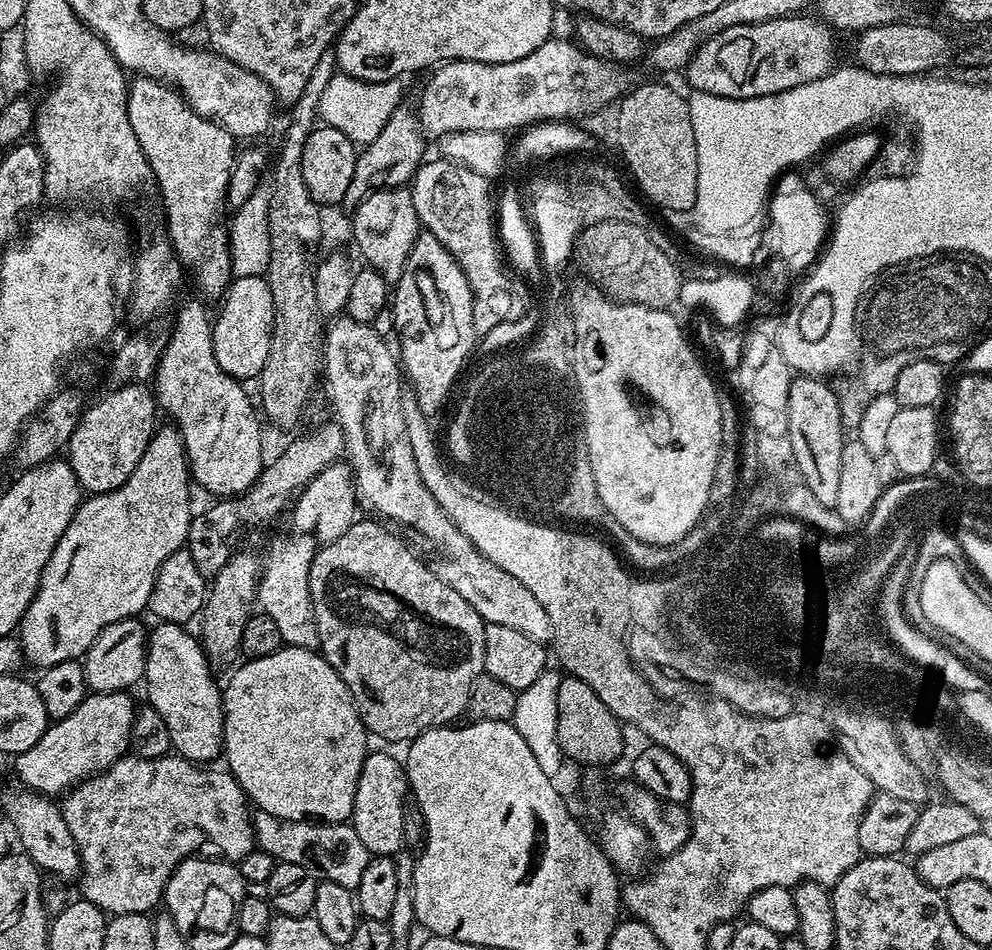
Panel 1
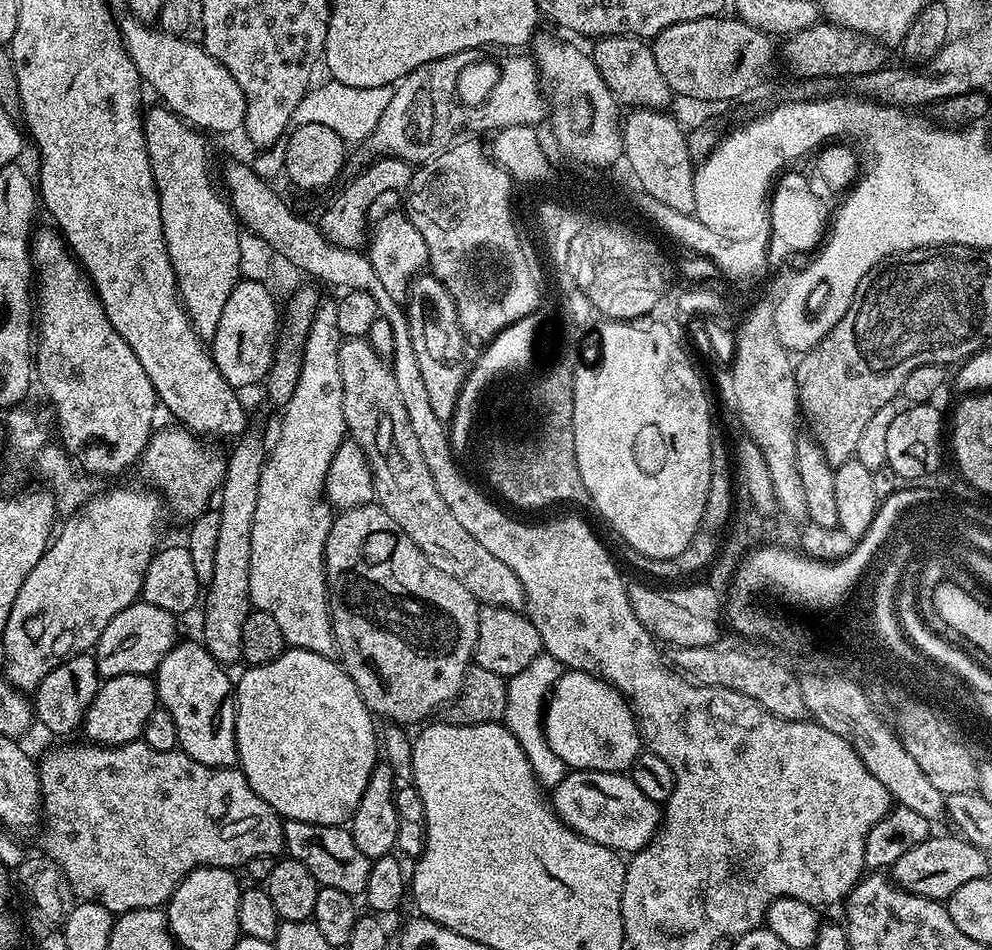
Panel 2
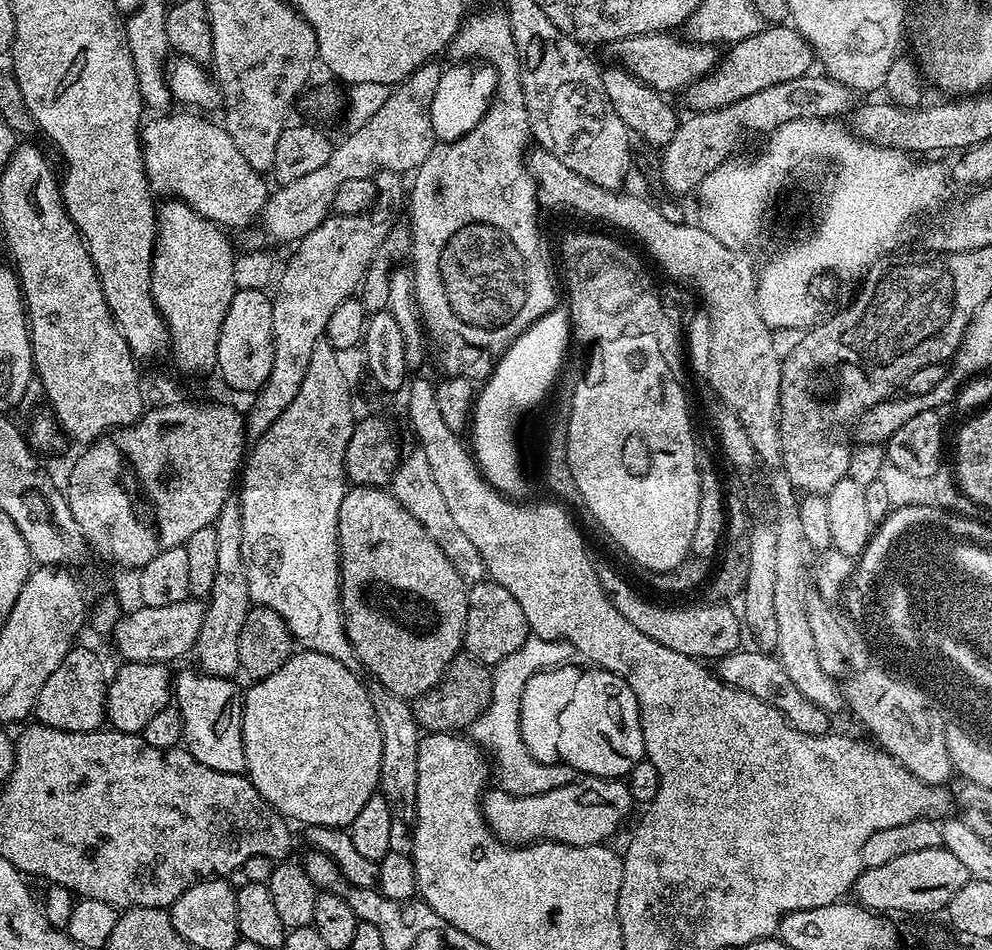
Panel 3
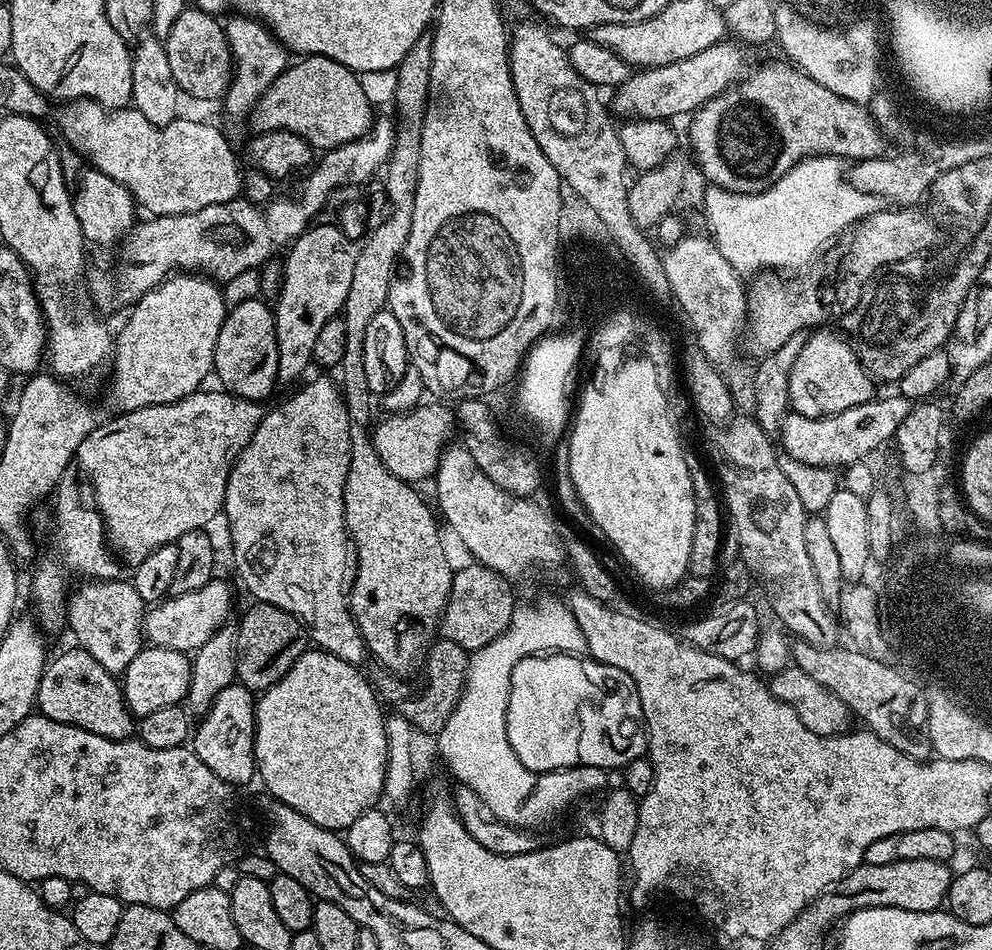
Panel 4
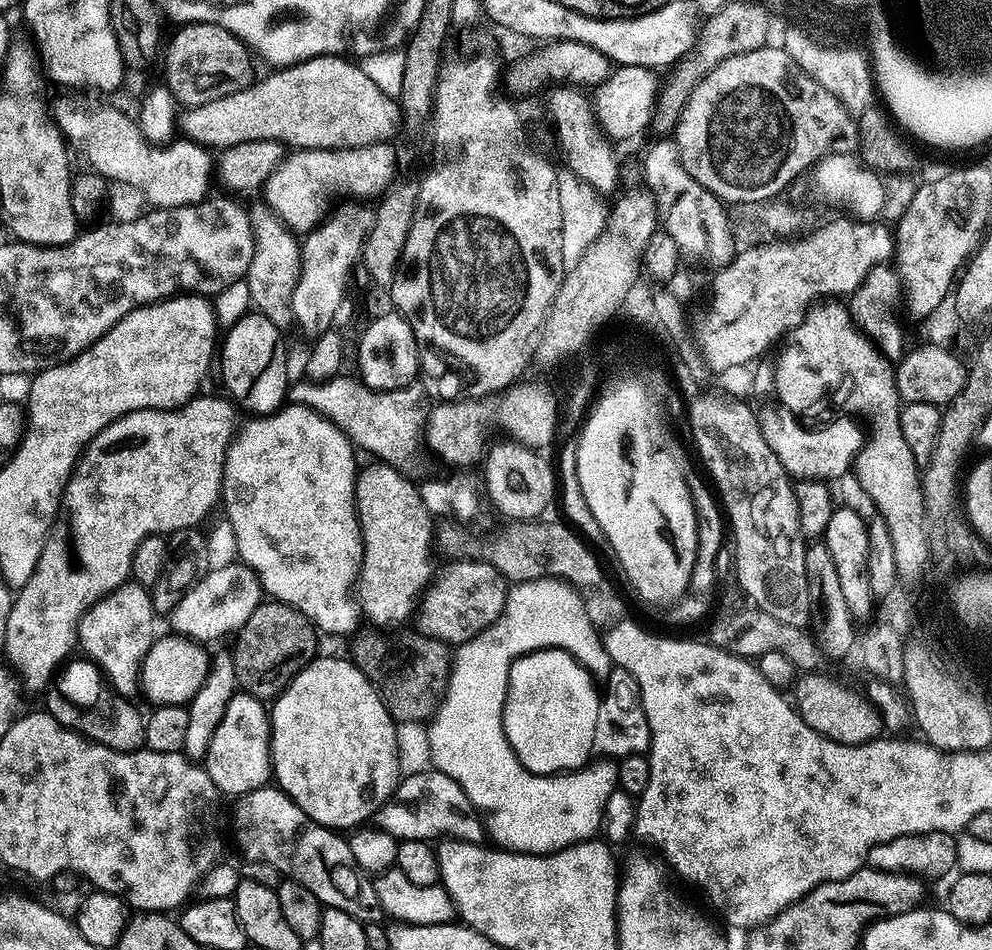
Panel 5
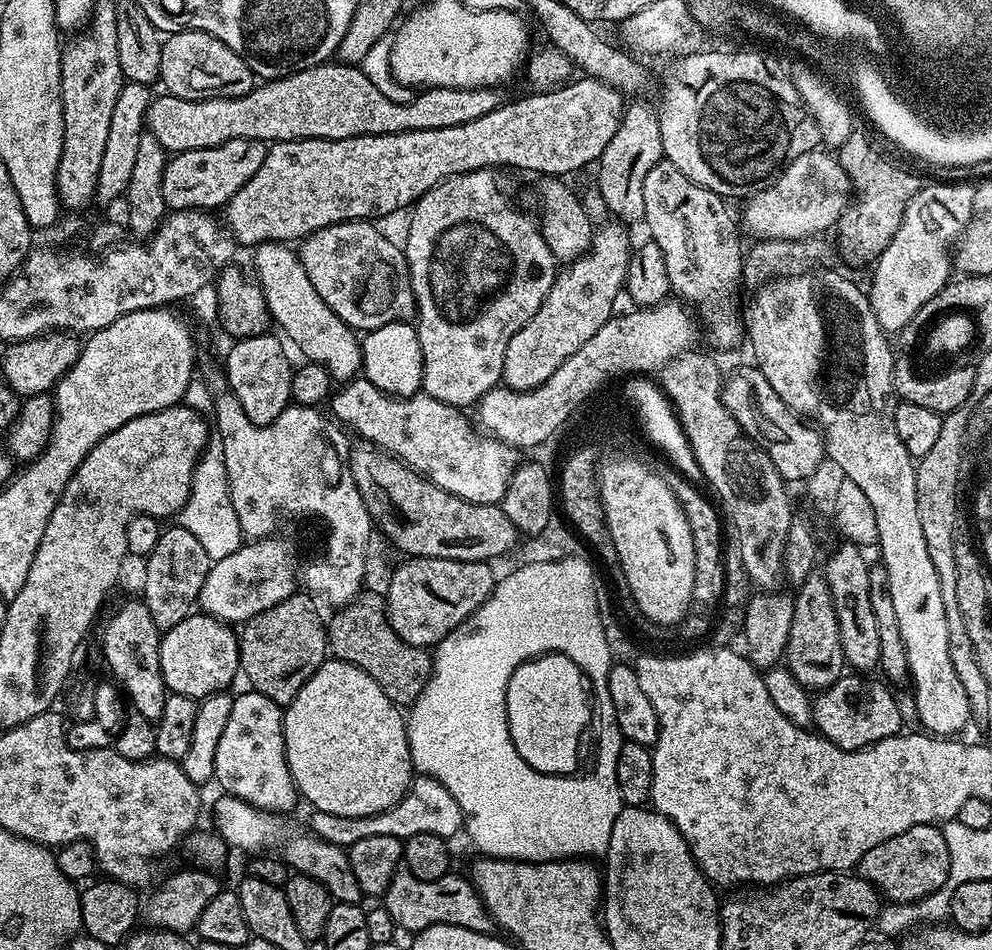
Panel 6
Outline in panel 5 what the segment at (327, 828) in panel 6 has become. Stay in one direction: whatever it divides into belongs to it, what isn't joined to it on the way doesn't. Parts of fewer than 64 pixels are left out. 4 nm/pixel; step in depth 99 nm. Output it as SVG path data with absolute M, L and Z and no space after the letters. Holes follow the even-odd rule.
M435 770L412 772L403 777L391 800L379 808L374 817L375 827L402 840L439 841L441 838L459 840L465 844L479 844L485 839L486 828L481 813L466 798L466 790L446 774Z

